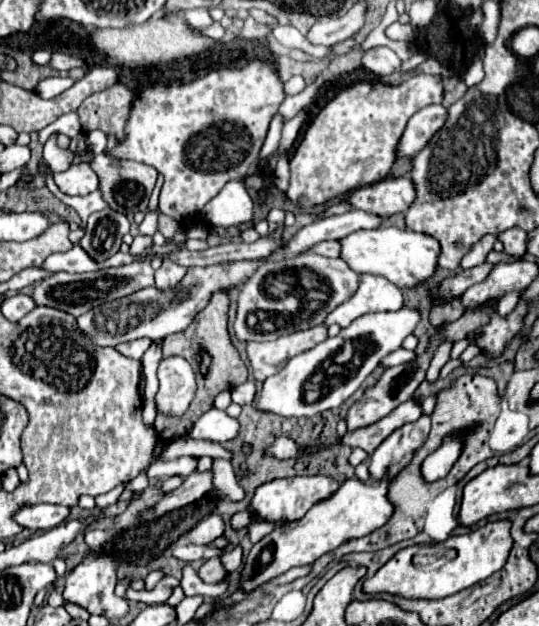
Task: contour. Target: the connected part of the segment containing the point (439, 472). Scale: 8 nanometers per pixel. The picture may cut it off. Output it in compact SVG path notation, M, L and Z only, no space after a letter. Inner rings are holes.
M450 435L444 443L422 463L422 475L426 481L436 481L448 475L454 461L462 453L462 435Z

